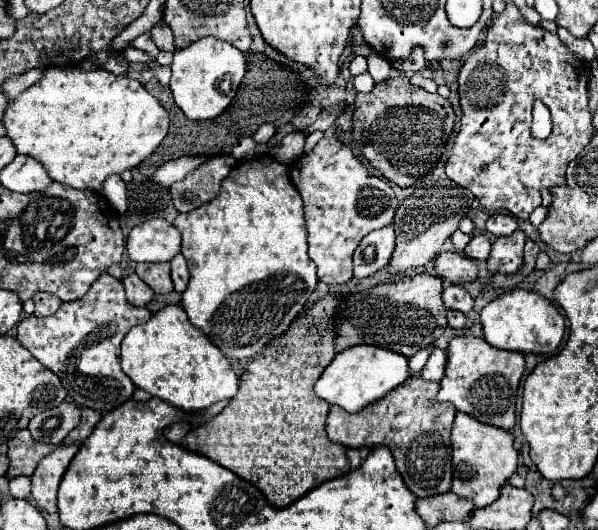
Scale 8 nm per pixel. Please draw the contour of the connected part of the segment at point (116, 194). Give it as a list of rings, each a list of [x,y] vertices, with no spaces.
[[[120,175],[106,177],[104,187],[102,187],[102,195],[110,201],[110,205],[112,205],[118,213],[126,213],[128,195],[126,195],[126,185],[124,185],[124,181],[122,181]]]

